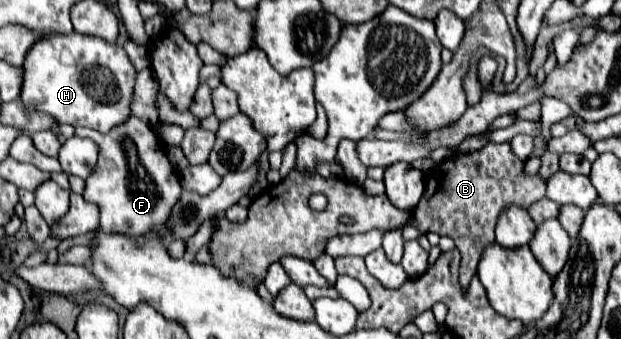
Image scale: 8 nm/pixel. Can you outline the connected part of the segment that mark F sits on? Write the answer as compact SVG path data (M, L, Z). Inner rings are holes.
M130 116L128 122L112 128L108 134L90 128L76 128L76 134L100 146L98 166L86 178L84 198L100 206L100 228L106 230L106 234L136 236L168 218L180 198L182 186L178 182L178 170L168 160L166 144L146 122Z

